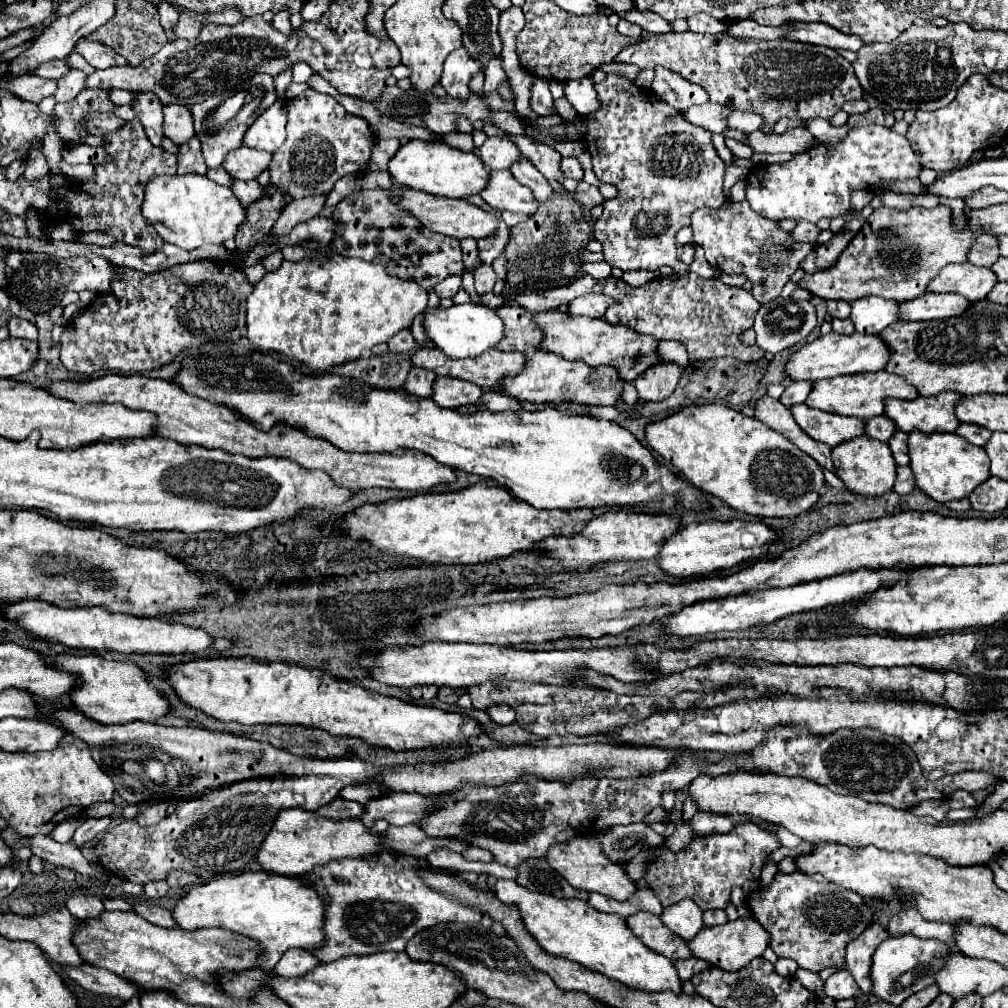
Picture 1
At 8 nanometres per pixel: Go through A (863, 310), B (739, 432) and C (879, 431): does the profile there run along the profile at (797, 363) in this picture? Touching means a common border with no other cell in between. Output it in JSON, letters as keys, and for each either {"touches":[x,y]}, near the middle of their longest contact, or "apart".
{"A":{"touches":[866,333]},"B":"apart","C":"apart"}

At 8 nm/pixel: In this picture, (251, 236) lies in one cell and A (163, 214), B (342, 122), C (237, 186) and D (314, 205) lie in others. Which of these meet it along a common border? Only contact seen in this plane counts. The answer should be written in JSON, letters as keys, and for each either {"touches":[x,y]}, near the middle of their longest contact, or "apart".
{"A":{"touches":[242,223]},"B":{"touches":[283,189]},"C":{"touches":[256,200]},"D":{"touches":[279,215]}}

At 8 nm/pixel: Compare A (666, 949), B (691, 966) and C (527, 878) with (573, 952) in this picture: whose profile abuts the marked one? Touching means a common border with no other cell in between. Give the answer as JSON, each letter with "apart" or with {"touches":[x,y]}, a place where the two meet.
{"A":{"touches":[645,944]},"B":{"touches":[676,971]},"C":{"touches":[548,893]}}

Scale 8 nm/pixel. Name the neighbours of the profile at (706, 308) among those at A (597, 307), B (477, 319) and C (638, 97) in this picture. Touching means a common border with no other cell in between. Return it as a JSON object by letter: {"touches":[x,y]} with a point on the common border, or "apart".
{"A":{"touches":[599,293]},"B":{"touches":[487,306]},"C":{"touches":[681,274]}}

